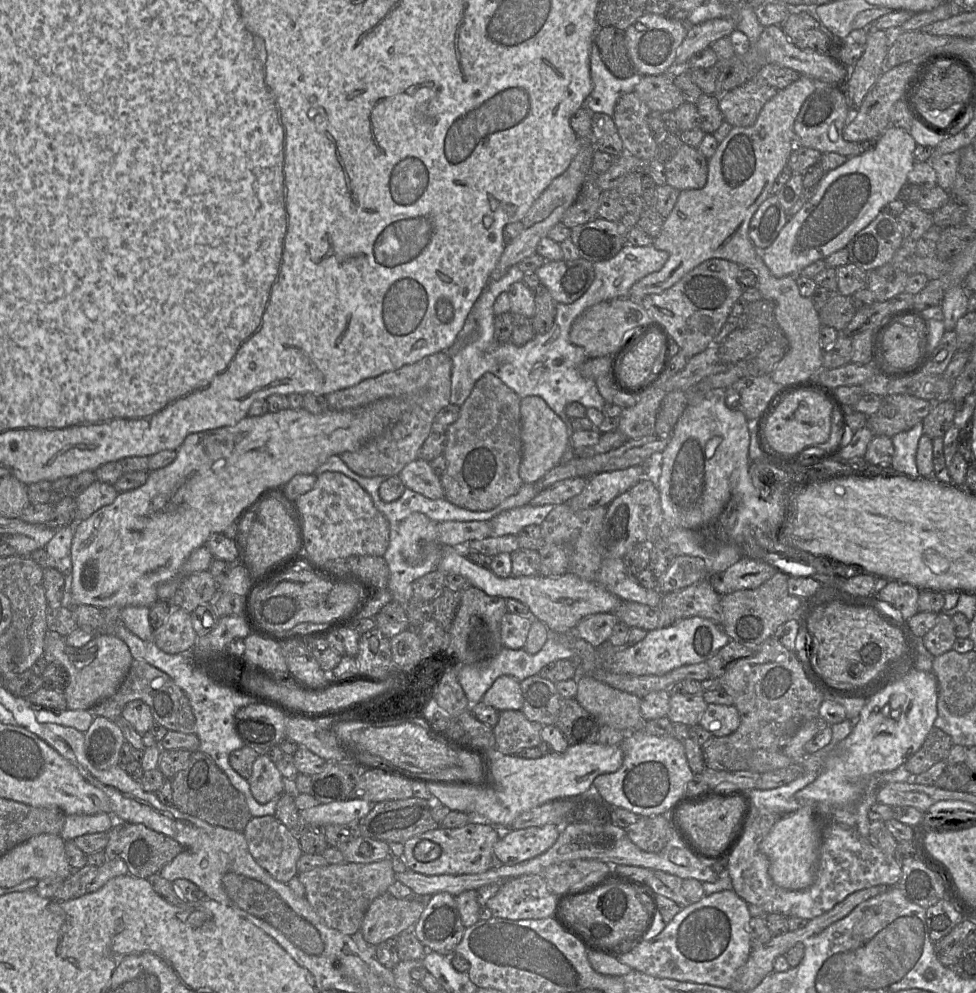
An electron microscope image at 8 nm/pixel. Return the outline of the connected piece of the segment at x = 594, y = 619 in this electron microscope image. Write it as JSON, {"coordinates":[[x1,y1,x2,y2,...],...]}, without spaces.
{"coordinates":[[613,612,597,613,580,621,573,632,597,648,608,642,612,630,617,623,617,617]]}

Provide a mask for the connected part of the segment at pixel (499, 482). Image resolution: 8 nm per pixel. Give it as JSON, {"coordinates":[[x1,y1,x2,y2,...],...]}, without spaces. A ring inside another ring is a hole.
{"coordinates":[[485,373,475,383,469,397,460,406,459,418,456,422,451,424,445,432,447,437,447,445,443,452,443,456,446,460,446,468,443,474,440,476,441,485,444,492,444,498,452,504,464,508,470,511,488,511,508,497,514,495,524,484,519,476,519,467,522,461,522,440,521,440,521,414,520,405,521,398,511,388,505,385,497,376,492,373]]}

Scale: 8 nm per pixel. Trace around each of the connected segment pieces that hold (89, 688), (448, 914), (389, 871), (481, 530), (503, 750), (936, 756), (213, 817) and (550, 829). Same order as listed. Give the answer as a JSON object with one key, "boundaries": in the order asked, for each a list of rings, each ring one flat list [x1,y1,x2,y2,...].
{"boundaries":[[[48,630,45,637,45,655,61,663,69,675,64,691,67,707,71,710,90,709,116,693,134,658,128,646,114,634,98,634,82,647,69,646,65,637]],[[441,892,426,898,426,907,412,931,428,951,451,956,465,929,455,896]],[[385,859,369,864,329,864,300,872,297,877,305,887,304,897,323,922,351,936,360,930,364,916,373,900,387,893,388,887,397,881,395,875,391,859]],[[412,512,398,528,403,538,402,556,410,566,420,565,425,560,426,545,441,545,463,548,469,541,482,540,491,536,488,521,445,521,437,522,421,512]],[[503,710,499,712,497,724,493,727,495,751,503,755,514,755,518,750,538,747,542,742,541,730,543,725,528,720,522,711]],[[932,727,920,749,904,763,905,768,916,776,935,763,946,759,953,743,948,734,937,727]],[[199,750,191,753,184,769,171,778,172,805,207,823,243,832,252,818,244,795,230,782,211,757]],[[546,824,540,827,502,830,493,847,494,854,504,865,516,865,548,850,557,841,562,826]]]}

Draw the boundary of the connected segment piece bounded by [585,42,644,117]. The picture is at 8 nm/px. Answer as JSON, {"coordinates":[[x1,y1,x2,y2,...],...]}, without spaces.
{"coordinates":[[593,42,590,58,590,75,592,90,587,96,585,107,591,113,605,113,613,117,618,99,629,92,641,81,639,73,626,79,615,77,601,59,597,46]]}

